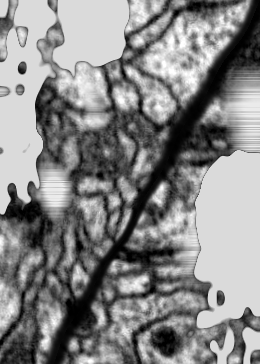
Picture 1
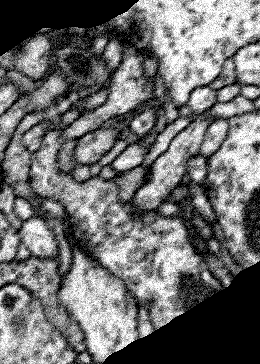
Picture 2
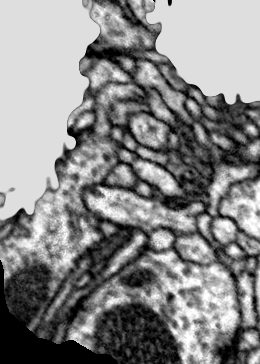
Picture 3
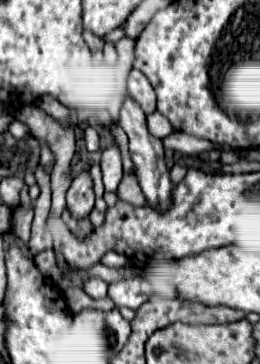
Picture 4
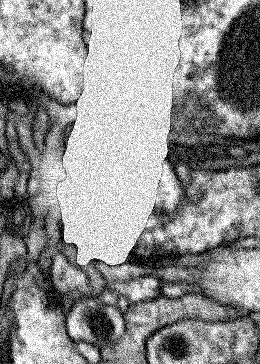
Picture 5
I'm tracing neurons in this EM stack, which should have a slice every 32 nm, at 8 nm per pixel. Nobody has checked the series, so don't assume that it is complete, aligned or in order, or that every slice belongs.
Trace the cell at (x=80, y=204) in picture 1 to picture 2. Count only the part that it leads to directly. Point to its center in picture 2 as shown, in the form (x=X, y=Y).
(x=89, y=149)

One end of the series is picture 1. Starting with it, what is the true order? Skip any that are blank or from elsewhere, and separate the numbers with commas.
1, 5, 3, 4, 2

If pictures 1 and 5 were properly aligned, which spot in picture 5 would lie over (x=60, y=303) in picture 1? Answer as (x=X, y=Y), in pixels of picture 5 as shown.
(x=40, y=293)

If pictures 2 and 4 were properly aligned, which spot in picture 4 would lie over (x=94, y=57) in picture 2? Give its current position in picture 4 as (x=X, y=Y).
(x=11, y=147)

